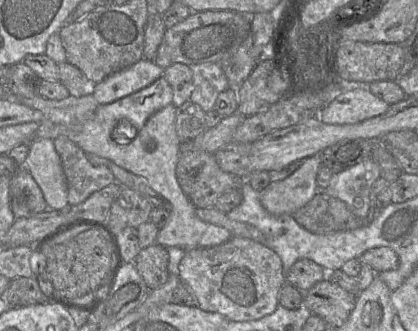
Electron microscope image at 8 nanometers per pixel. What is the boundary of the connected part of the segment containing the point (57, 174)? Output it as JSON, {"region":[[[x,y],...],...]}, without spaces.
{"region":[[[53,139],[33,140],[21,169],[28,171],[35,179],[49,209],[61,211],[69,206],[67,183]]]}

